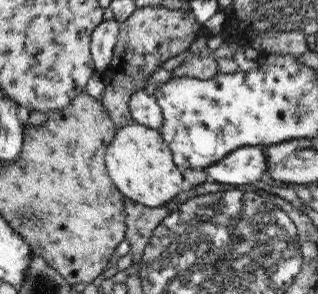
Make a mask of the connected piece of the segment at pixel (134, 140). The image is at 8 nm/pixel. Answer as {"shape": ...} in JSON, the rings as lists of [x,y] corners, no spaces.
{"shape":[[[132,123],[117,129],[114,138],[107,148],[105,165],[110,178],[122,194],[134,202],[147,207],[156,208],[164,206],[187,186],[182,176],[182,169],[173,161],[173,152],[159,131],[140,124]]]}

